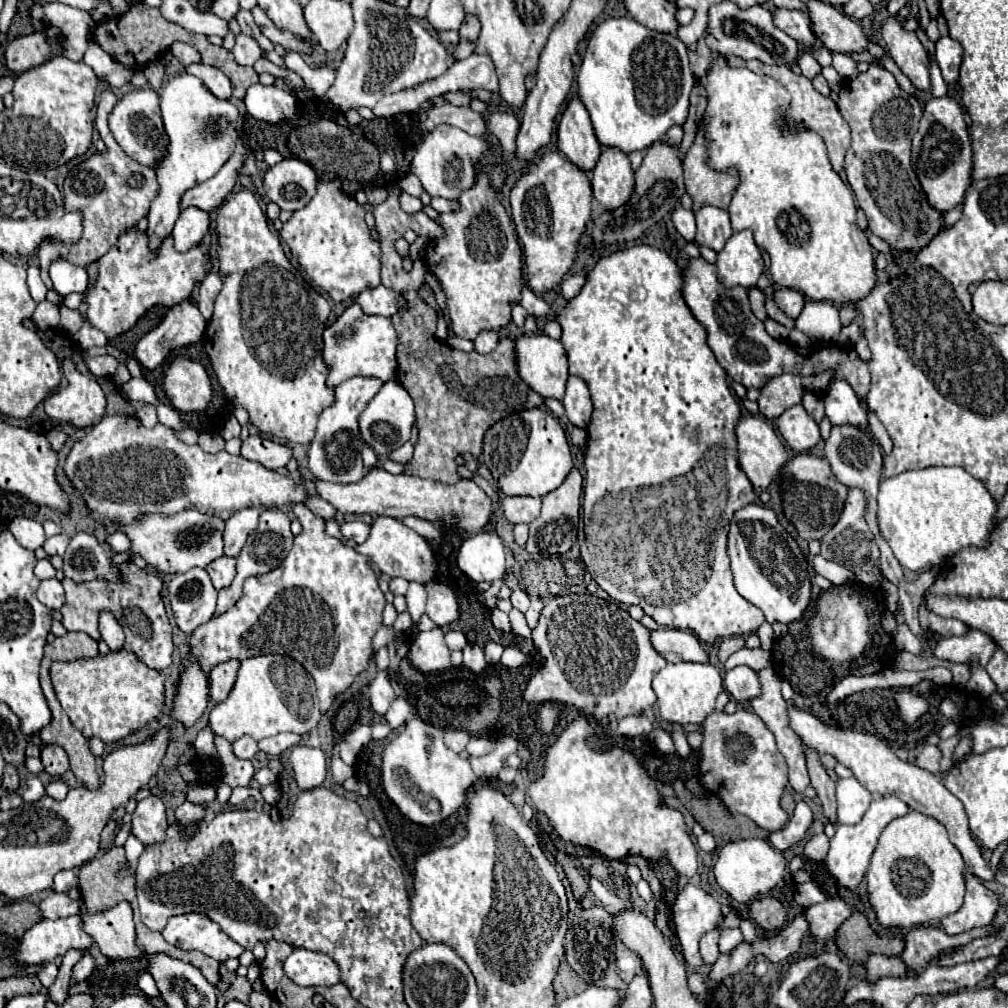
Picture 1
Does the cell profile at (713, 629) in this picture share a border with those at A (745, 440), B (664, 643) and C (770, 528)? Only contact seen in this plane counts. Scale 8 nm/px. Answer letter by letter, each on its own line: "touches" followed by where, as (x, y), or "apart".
A: touches (738, 458)
B: touches (683, 629)
C: touches (730, 563)

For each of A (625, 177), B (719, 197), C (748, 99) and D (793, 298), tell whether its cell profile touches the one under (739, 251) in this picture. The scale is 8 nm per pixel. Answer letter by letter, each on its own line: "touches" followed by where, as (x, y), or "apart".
A: apart
B: apart
C: touches (753, 236)
D: apart

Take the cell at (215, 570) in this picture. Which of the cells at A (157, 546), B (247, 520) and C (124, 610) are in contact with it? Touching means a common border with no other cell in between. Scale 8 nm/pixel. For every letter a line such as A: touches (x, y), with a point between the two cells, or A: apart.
A: touches (214, 560)
B: touches (230, 556)
C: apart

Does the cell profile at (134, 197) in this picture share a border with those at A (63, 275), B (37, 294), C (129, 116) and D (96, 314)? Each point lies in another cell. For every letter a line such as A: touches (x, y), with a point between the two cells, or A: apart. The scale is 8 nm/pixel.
A: touches (63, 260)
B: touches (41, 277)
C: touches (119, 144)
D: touches (116, 242)

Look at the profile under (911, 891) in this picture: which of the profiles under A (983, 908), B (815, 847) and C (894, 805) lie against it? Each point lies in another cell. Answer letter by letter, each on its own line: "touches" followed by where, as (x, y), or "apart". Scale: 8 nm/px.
A: touches (962, 900)
B: apart
C: touches (877, 841)

